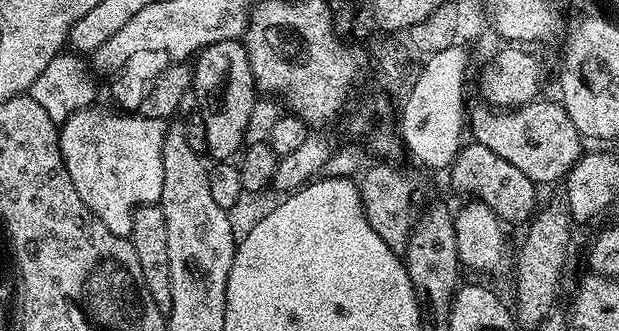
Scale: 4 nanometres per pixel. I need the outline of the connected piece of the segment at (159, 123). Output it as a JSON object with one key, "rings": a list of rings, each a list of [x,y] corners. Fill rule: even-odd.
{"rings":[[[94,105],[86,107],[83,111],[76,111],[66,123],[60,124],[59,134],[61,137],[63,165],[71,177],[71,185],[75,185],[75,190],[79,193],[79,197],[83,197],[83,205],[87,205],[87,209],[91,209],[91,213],[95,213],[95,217],[99,217],[99,221],[103,221],[103,225],[107,225],[107,229],[111,229],[111,233],[128,237],[131,233],[131,225],[138,207],[160,204],[161,194],[163,193],[163,143],[165,141],[167,123],[164,119],[152,119],[140,113],[101,115],[99,107]]]}

